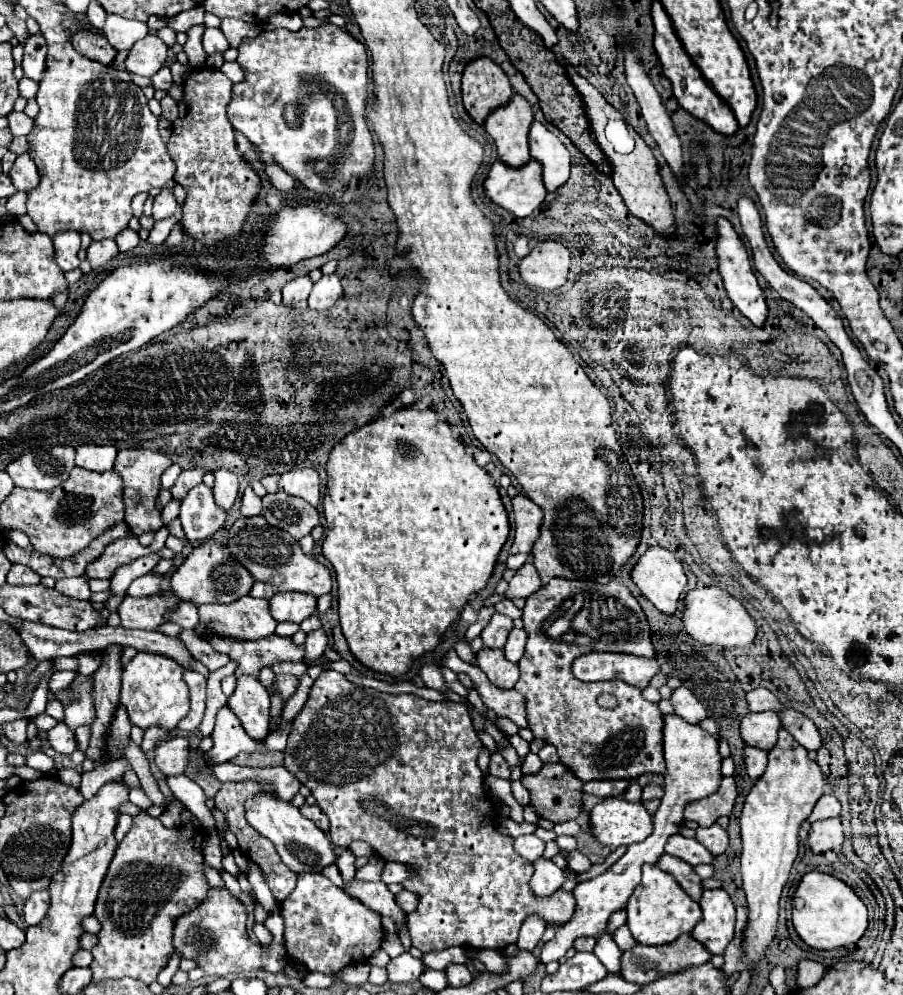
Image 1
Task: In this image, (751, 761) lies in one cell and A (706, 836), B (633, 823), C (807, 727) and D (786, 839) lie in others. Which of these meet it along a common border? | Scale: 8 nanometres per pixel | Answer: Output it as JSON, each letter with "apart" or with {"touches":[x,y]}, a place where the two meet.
{"A":"apart","B":"apart","C":"apart","D":{"touches":[765,767]}}

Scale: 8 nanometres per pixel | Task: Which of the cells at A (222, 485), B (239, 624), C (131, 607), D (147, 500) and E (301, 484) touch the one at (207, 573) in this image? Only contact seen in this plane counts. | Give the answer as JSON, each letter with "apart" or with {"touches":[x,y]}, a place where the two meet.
{"A":"apart","B":{"touches":[223,603]},"C":{"touches":[174,594]},"D":"apart","E":"apart"}

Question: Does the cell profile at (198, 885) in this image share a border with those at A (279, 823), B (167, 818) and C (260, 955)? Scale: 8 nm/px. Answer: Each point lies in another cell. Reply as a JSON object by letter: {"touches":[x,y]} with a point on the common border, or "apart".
{"A":"apart","B":{"touches":[166,826]},"C":{"touches":[182,914]}}

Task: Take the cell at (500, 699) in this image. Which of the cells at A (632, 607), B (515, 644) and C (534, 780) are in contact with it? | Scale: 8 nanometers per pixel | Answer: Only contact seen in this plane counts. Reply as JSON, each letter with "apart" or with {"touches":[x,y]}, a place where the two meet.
{"A":{"touches":[524,705]},"B":"apart","C":"apart"}

